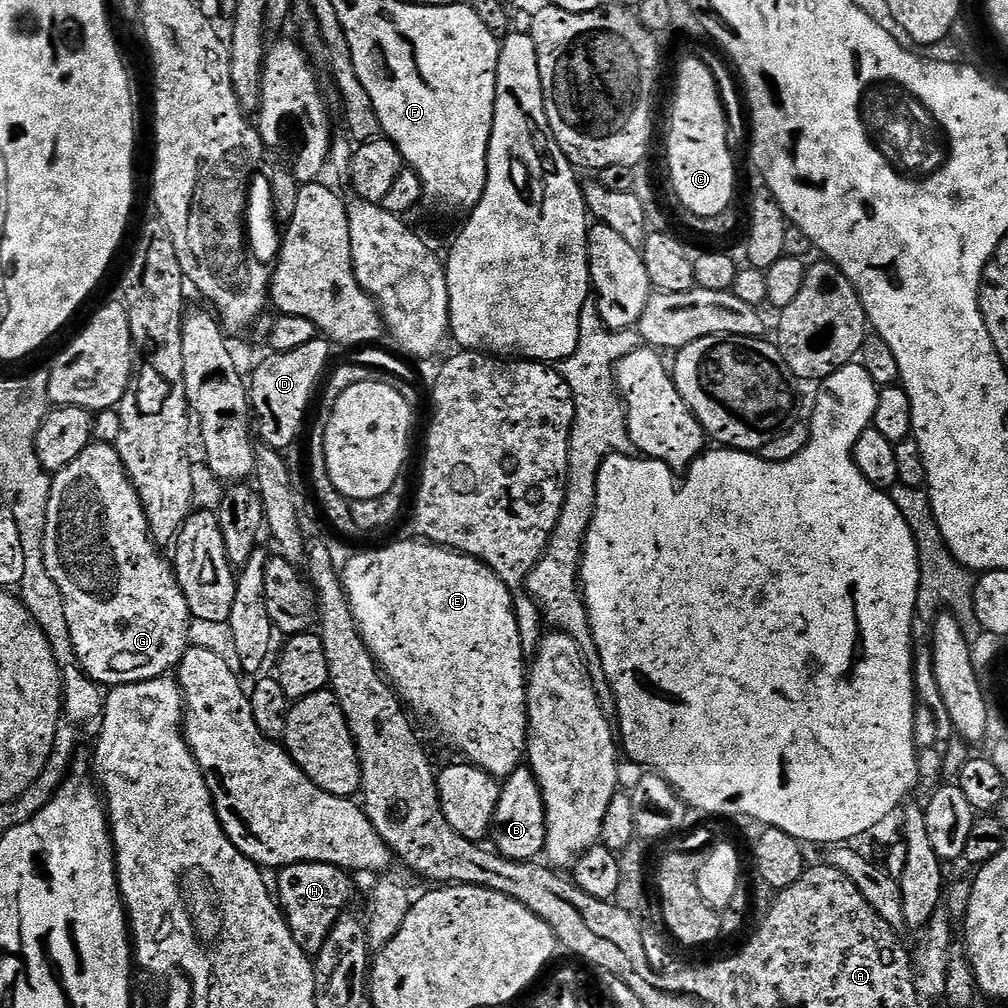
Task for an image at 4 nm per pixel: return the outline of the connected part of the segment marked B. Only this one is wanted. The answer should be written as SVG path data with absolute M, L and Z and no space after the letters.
M527 766L515 768L509 776L503 777L502 780L498 806L492 815L491 847L508 860L535 861L543 853L545 842L546 814L544 813L544 799L539 786L536 785L536 776L531 768Z

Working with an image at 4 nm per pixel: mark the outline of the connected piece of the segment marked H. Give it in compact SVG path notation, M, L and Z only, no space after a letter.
M322 862L288 864L279 869L275 876L274 895L284 914L284 921L290 926L290 934L294 934L294 942L298 942L304 952L317 954L322 950L331 928L349 907L347 904L352 900L353 877L337 864Z

